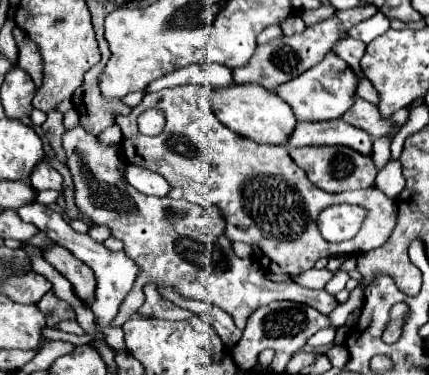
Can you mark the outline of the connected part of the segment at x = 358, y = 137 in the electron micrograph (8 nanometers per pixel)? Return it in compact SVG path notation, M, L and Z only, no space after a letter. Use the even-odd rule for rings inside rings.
M343 119L331 121L331 123L303 123L299 121L289 147L303 147L303 145L347 145L361 155L373 153L373 141L363 131L357 129Z

